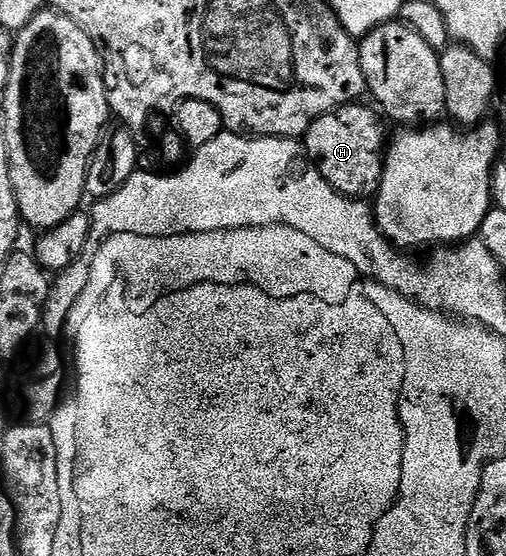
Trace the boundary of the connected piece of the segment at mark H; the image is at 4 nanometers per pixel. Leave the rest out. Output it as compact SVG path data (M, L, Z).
M359 101L347 103L311 120L305 132L305 151L334 191L349 199L363 201L374 196L383 180L385 139L383 143L383 127L379 124L376 108L362 107L361 104Z

